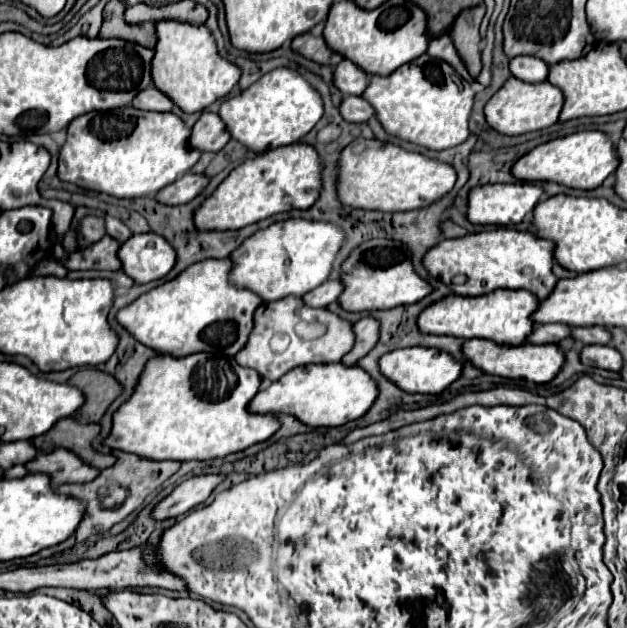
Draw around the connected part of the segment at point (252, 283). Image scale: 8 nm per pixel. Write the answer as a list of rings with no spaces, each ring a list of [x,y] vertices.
[[[302,218],[274,222],[268,228],[254,232],[228,256],[232,260],[228,280],[232,280],[236,288],[258,294],[262,302],[274,302],[284,296],[304,296],[328,278],[342,242],[344,232],[336,224]]]

